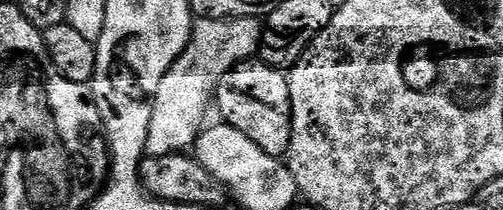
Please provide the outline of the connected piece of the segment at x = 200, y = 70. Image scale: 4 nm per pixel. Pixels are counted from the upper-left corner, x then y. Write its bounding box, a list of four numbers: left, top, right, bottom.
[146,17,262,157]

